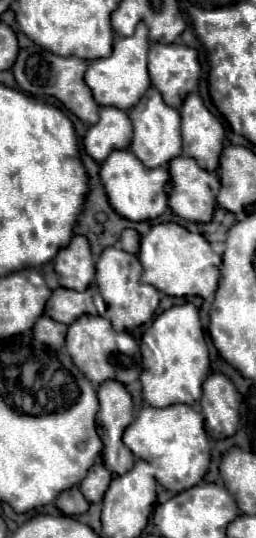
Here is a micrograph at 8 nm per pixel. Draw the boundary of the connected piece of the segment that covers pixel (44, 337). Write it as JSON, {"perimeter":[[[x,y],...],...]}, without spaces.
{"perimeter":[[[42,315],[36,321],[36,327],[34,327],[34,339],[38,343],[44,343],[44,345],[52,347],[52,349],[62,349],[66,329],[68,327],[64,323],[56,323],[54,319],[48,319],[46,315]]]}

